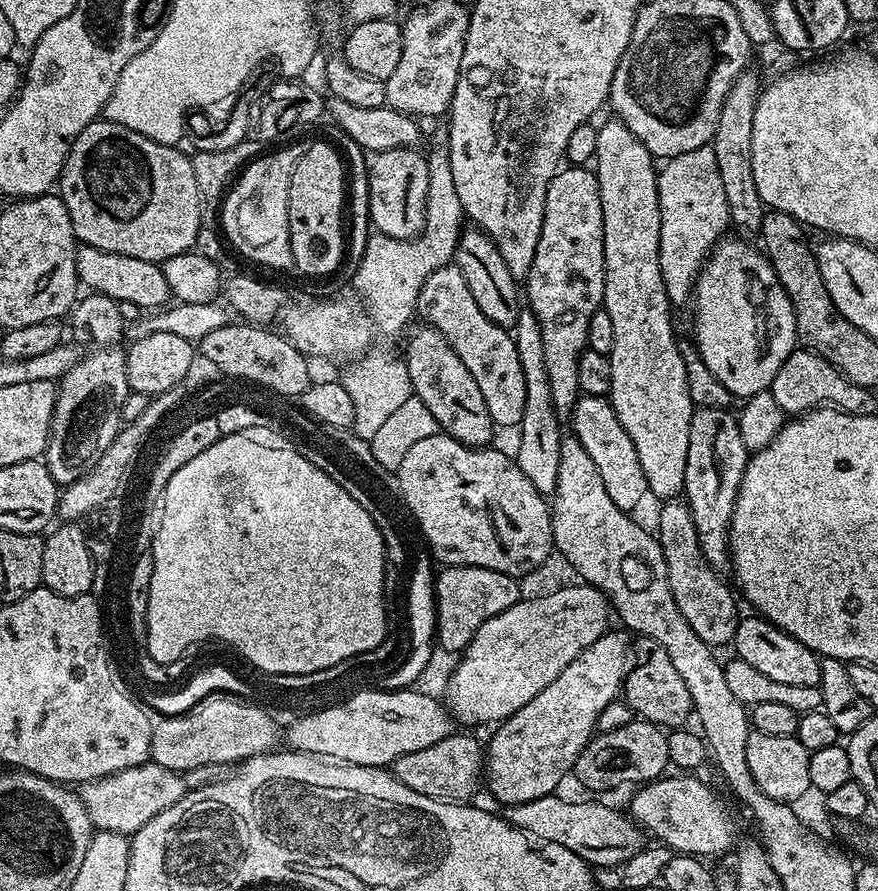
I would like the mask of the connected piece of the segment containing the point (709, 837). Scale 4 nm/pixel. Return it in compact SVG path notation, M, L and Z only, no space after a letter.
M668 774L637 787L630 815L649 837L657 836L662 843L669 844L673 853L701 858L720 856L737 843L736 820L727 802L710 785L696 778L692 774Z

